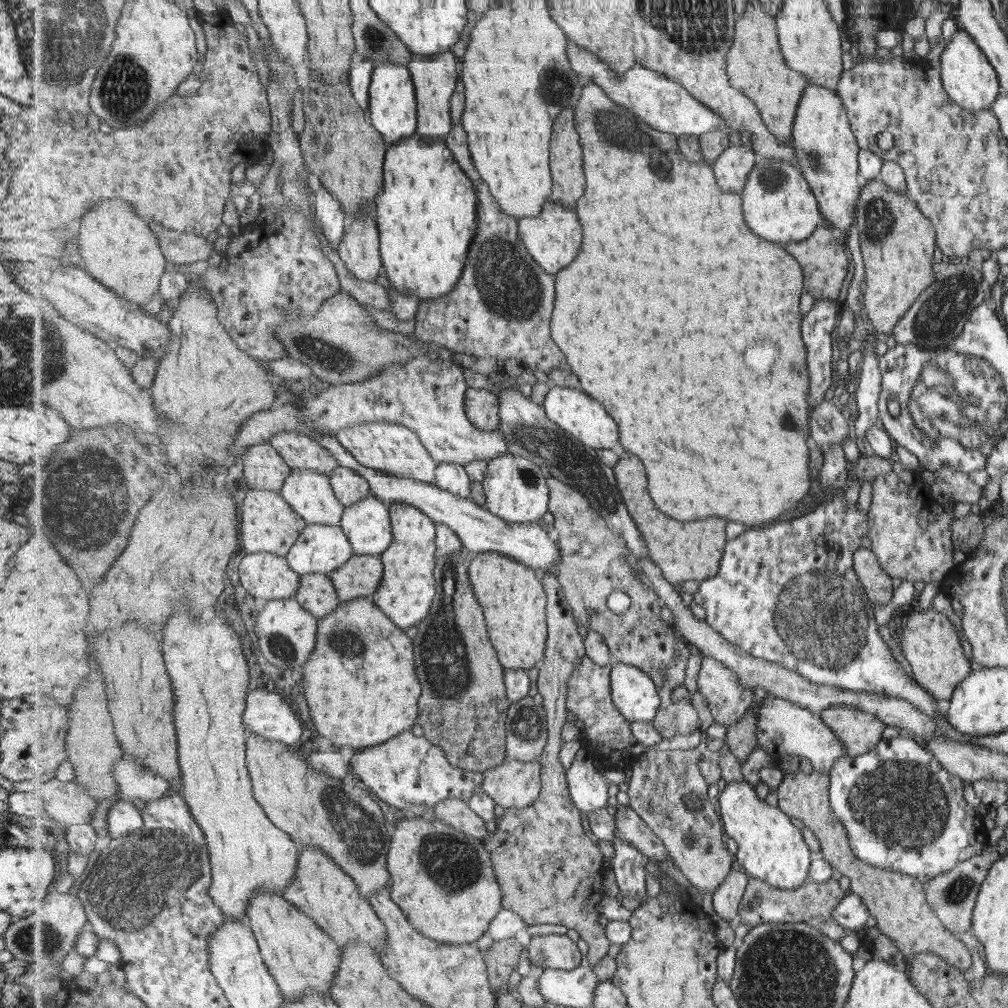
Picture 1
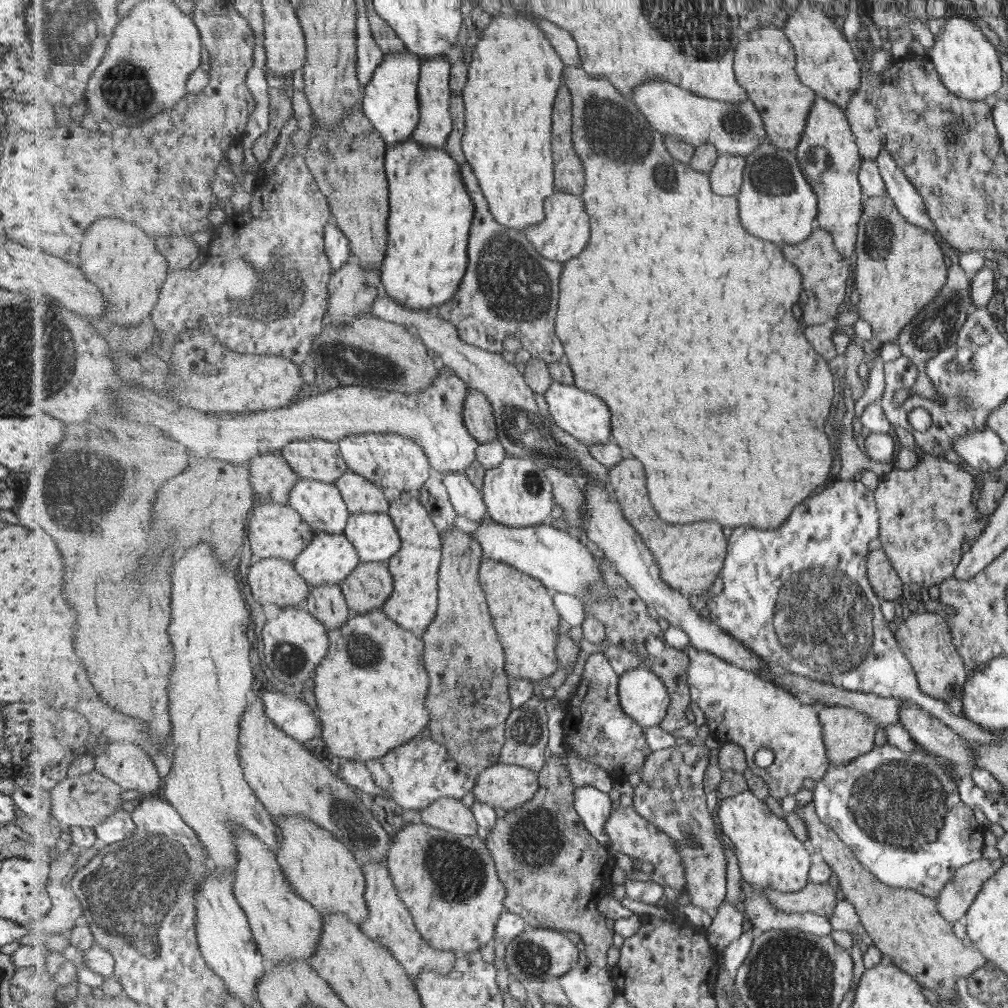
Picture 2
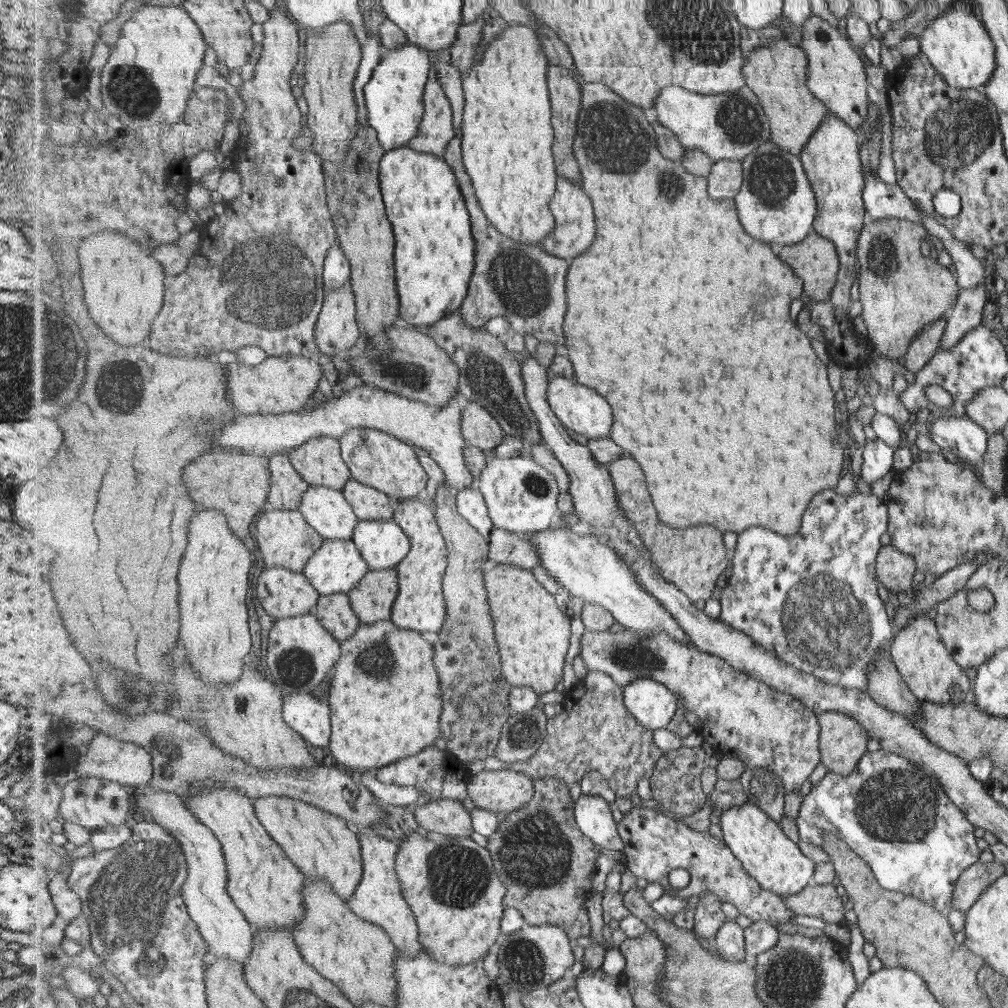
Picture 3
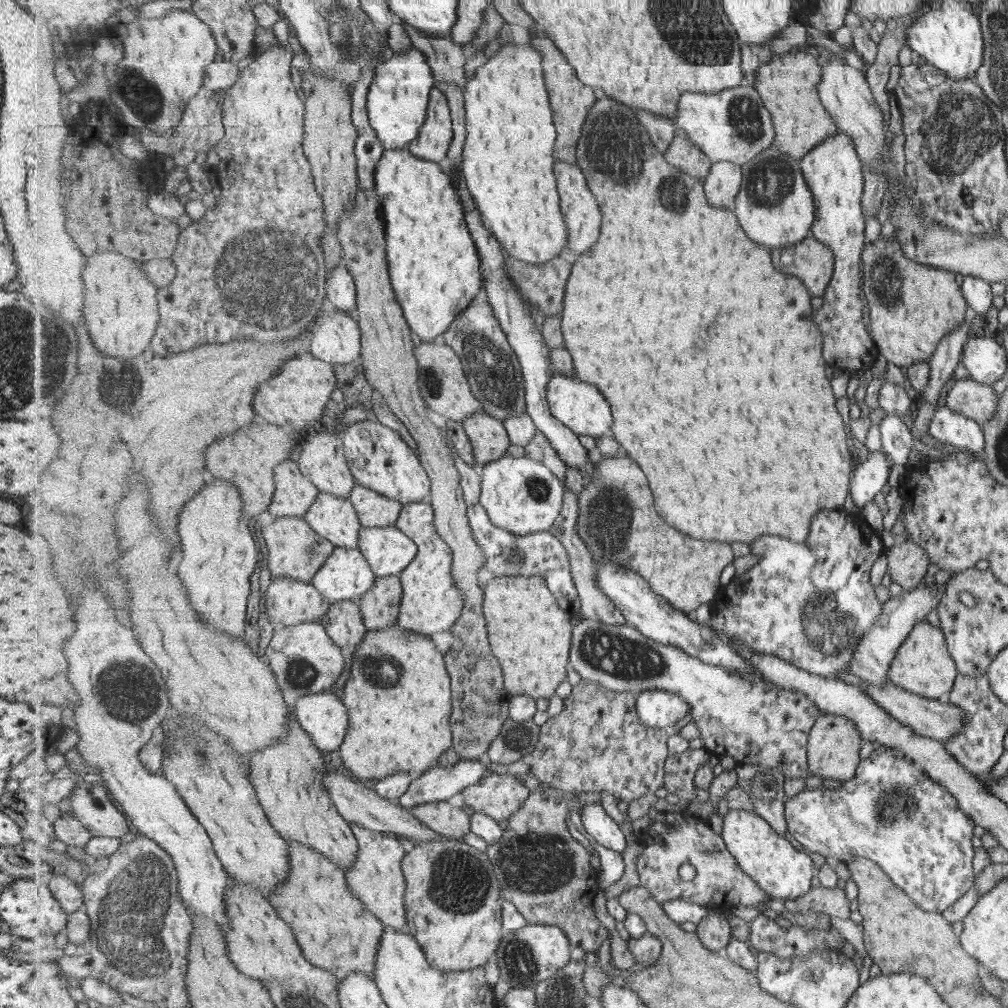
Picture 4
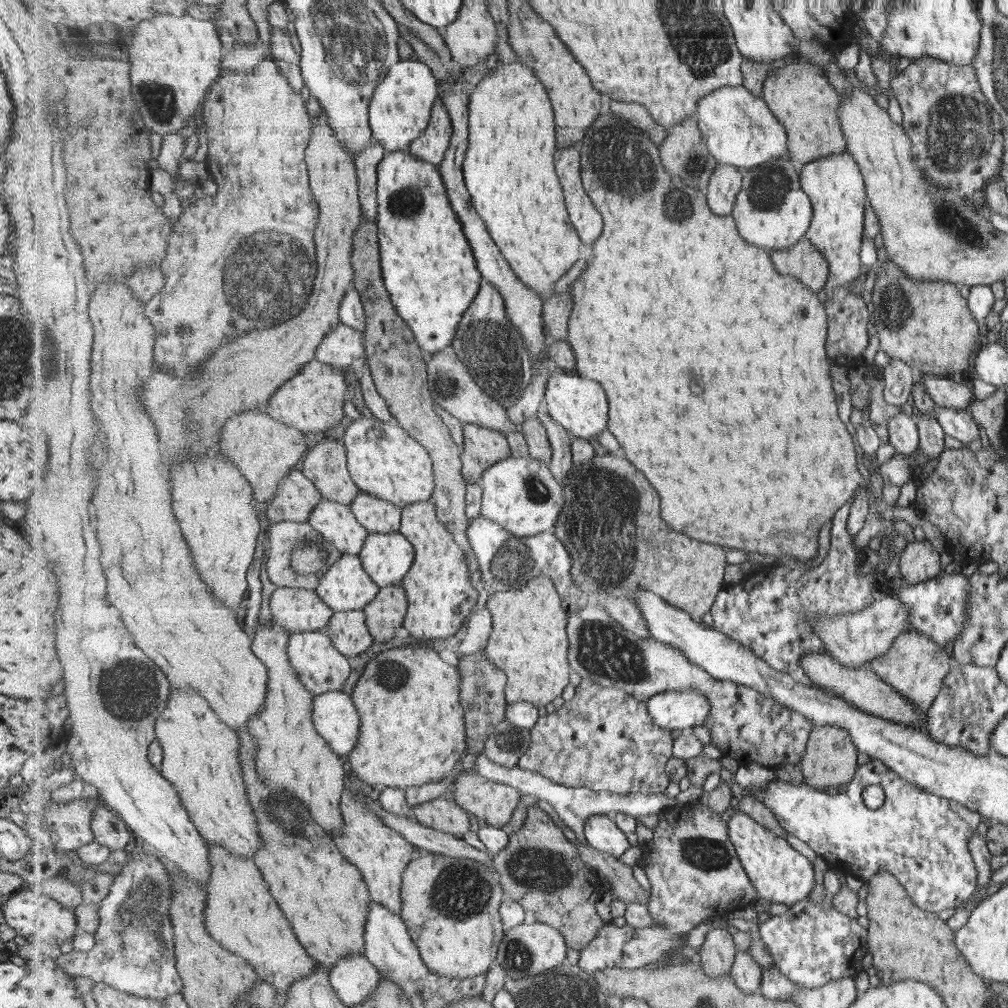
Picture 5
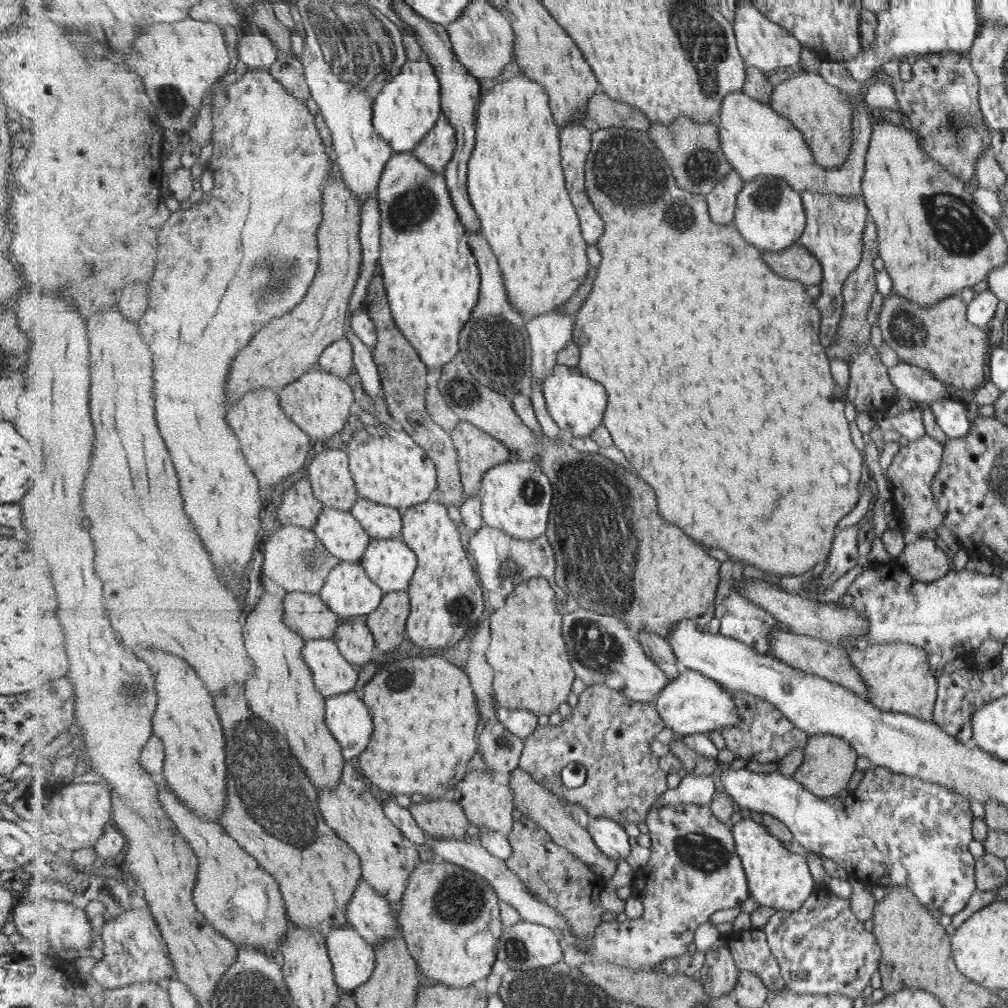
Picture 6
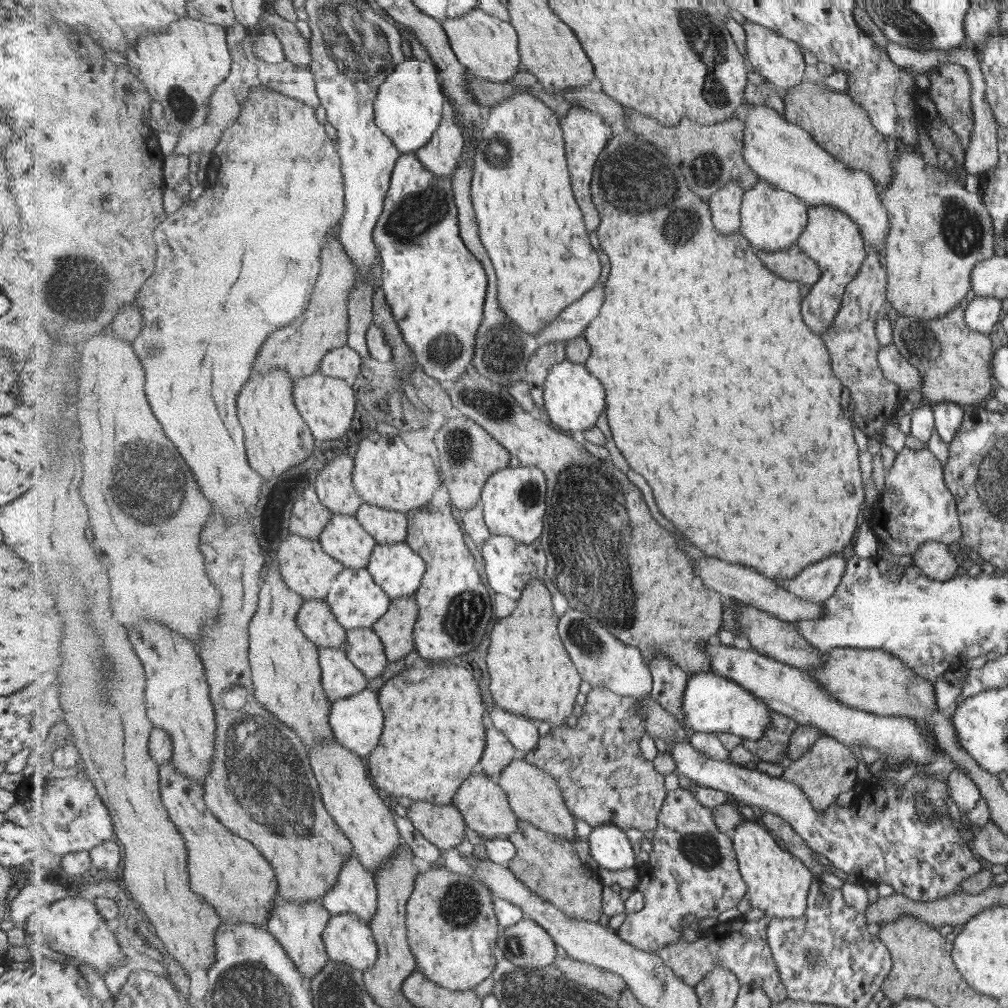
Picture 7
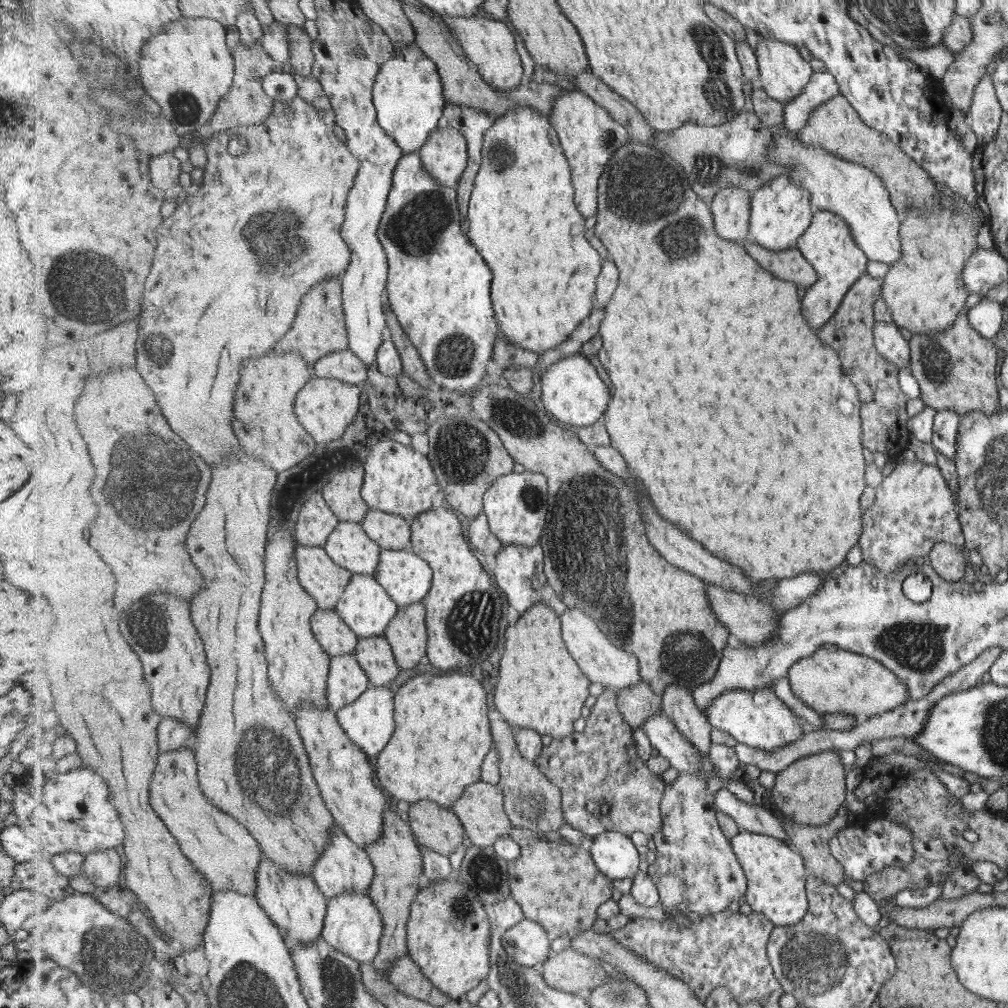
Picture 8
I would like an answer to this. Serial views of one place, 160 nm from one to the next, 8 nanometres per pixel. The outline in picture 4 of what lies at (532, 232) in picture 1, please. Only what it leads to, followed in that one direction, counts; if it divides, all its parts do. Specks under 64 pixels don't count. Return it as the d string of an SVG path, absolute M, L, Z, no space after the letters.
M557 164L555 172L559 182L559 192L561 192L561 210L569 231L568 248L583 254L593 248L593 244L601 234L601 210L599 210L597 198L589 190L587 177L577 164Z

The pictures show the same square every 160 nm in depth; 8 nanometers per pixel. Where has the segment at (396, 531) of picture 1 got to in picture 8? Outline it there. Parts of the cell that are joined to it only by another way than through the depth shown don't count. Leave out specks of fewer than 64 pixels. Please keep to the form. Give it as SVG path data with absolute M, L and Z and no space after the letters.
M447 505L439 509L425 512L412 521L412 545L410 550L423 557L434 570L430 593L422 600L427 610L428 660L430 664L441 670L457 670L469 672L465 666L473 666L477 662L487 660L499 642L499 624L503 618L503 600L501 590L493 586L491 576L483 570L483 564L477 560L475 552L469 548L470 542L465 540L463 524Z

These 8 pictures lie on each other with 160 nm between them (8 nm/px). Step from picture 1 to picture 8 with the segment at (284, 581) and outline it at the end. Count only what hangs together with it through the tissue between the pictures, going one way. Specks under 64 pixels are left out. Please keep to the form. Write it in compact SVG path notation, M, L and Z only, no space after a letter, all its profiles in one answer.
M319 609L311 625L317 640L331 657L353 654L360 642L357 633L334 610Z

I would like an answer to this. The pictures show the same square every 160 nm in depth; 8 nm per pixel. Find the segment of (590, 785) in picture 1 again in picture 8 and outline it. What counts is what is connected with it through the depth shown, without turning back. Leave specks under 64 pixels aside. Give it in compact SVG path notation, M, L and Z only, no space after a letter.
M607 831L591 838L591 855L600 868L611 880L635 878L639 872L639 854L631 838L625 833Z

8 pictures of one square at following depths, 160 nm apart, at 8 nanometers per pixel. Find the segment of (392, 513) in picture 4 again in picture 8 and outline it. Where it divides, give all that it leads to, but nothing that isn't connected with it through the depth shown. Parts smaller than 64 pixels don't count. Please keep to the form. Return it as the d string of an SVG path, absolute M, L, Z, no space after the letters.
M371 509L362 524L383 550L407 551L412 545L412 523L403 516Z

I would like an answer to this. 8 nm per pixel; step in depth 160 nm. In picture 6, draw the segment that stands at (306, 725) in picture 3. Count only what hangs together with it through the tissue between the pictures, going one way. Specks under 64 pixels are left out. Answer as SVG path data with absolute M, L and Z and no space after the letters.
M355 691L326 697L326 723L333 736L341 743L344 758L349 762L355 756L360 757L371 742L374 733L372 712L366 702Z

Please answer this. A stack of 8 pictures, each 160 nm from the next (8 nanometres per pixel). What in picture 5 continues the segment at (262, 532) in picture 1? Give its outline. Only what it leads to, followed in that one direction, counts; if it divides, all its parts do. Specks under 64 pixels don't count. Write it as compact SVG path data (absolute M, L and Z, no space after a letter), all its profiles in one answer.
M283 521L276 523L271 526L270 536L267 572L269 579L277 586L316 590L323 575L343 555L310 522Z

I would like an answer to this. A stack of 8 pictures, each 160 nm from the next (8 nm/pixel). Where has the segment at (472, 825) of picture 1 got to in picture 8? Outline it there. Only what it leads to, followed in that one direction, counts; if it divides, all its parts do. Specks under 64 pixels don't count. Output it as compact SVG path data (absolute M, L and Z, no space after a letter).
M425 799L410 804L409 811L409 823L419 844L449 856L465 840L464 824L451 808Z

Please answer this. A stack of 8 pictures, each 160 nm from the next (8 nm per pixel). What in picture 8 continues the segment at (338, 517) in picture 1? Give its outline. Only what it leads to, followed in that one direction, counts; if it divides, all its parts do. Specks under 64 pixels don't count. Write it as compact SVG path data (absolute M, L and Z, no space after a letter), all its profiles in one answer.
M340 522L329 536L325 551L353 574L374 575L383 549L365 532L362 523Z

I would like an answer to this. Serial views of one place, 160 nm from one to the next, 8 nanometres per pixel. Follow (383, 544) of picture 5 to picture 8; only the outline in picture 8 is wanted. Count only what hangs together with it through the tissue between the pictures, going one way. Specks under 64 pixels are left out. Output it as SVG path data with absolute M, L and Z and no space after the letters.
M383 550L376 579L401 607L418 603L430 593L432 565L412 550Z

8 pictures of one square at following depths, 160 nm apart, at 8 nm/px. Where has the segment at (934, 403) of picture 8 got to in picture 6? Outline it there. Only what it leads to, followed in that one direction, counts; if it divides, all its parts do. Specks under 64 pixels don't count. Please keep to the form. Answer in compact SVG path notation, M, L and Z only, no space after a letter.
M891 291L881 301L877 324L884 341L891 350L896 352L899 361L927 369L937 380L945 383L954 397L963 390L974 390L981 388L989 376L988 362L989 353L993 350L990 346L989 332L986 327L979 328L976 324L965 320L965 303L963 298L957 295L946 296L928 307L920 307L909 299L897 296Z

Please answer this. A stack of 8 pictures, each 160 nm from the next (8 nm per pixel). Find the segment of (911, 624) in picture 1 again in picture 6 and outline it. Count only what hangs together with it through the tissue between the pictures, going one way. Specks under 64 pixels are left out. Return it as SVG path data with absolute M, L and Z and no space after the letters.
M889 641L850 650L853 664L870 686L867 700L882 711L898 712L932 722L937 680L933 676L924 649L909 643Z

